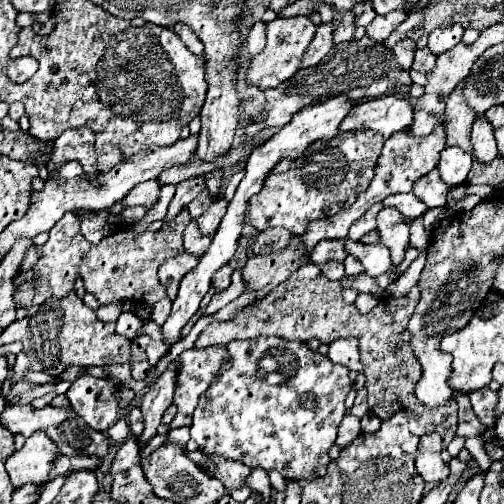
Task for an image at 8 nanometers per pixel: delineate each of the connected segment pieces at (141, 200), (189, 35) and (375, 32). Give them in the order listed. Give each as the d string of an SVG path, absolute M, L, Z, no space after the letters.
M147 180L143 184L137 184L121 202L117 202L111 210L111 214L121 214L121 210L125 206L135 206L135 204L143 204L147 208L151 208L153 204L157 204L159 200L159 192L161 192L161 182L159 180Z
M175 28L175 32L179 34L179 38L183 40L183 44L193 52L193 54L203 54L203 42L195 36L195 32L191 28Z
M393 10L385 16L377 16L369 26L367 26L367 36L373 40L387 40L389 34L407 18L405 10Z

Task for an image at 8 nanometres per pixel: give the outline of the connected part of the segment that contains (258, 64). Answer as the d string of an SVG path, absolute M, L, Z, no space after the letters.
M275 18L273 22L267 24L267 44L265 48L253 56L249 70L247 70L247 80L249 84L257 86L259 90L269 90L269 88L277 88L281 82L289 80L297 68L299 68L299 60L305 52L305 48L309 46L309 42L315 36L317 26L311 20L287 20L287 18Z

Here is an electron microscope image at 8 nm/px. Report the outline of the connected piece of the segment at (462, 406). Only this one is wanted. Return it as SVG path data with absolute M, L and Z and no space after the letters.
M459 392L459 394L455 394L455 400L459 404L459 428L457 428L457 436L459 438L471 438L471 436L485 434L487 428L479 422L475 412L471 412L471 404L467 400L467 394Z

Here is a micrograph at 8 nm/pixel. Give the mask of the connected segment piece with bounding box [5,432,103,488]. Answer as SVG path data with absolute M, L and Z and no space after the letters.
M35 432L31 438L27 438L25 446L17 452L11 454L11 458L5 462L5 468L11 476L11 482L15 488L23 486L23 484L43 484L55 476L65 476L71 470L97 470L103 464L103 460L99 460L99 456L73 456L67 458L59 452L59 448L55 446L55 442L45 434L45 432Z

